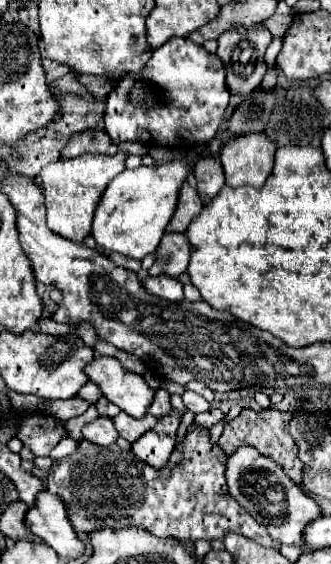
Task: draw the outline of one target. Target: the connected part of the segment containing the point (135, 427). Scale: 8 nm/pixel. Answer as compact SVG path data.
M119 412L119 414L117 414L115 418L111 418L111 420L113 420L119 436L125 438L127 442L135 442L139 436L143 436L145 432L149 432L149 428L157 422L157 418L151 416L151 414L145 414L143 418L135 420L135 418L127 416L125 412Z

